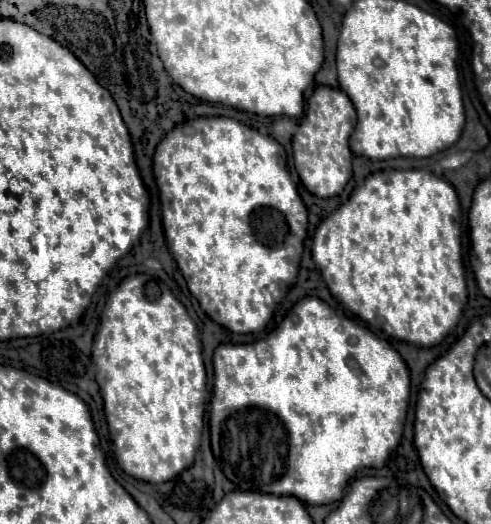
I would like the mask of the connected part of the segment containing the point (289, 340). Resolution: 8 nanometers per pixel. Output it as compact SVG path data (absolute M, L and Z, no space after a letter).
M305 297L297 301L287 317L273 329L267 337L252 343L225 343L215 349L213 355L215 383L213 397L210 401L209 426L210 443L217 465L223 469L225 477L233 481L233 485L241 491L261 491L273 495L295 495L303 503L325 505L343 497L343 489L347 481L365 467L383 467L390 456L390 451L399 443L403 433L403 421L407 415L407 399L409 399L409 369L401 355L381 337L377 337L367 327L361 327L353 319L337 315L323 299Z

